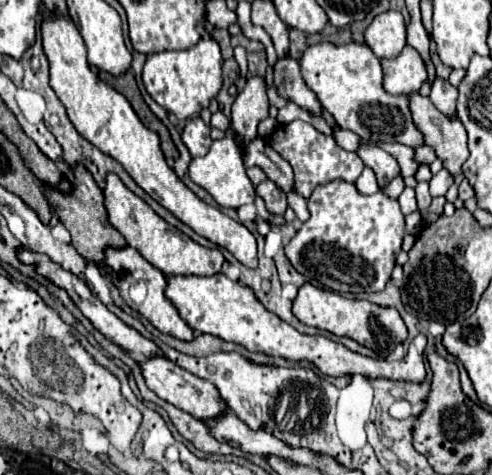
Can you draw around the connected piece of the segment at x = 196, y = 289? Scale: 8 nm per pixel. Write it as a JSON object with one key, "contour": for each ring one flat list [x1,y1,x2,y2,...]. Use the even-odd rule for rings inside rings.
{"contour":[[225,274,215,276,173,276,167,282,165,290,167,298,175,304,179,316,199,334,213,334,217,338,223,338,227,342,235,342,249,352,261,352,267,356,279,356,285,360,307,360,319,368,325,376,349,376,349,374,361,374,367,378,389,378,389,380,405,380,405,382,423,382,425,380,425,358,423,350,427,344,427,338,423,334,415,336,409,344,409,350,403,360,387,362,387,360,375,360,367,358,363,354,351,352,347,346,333,342,325,336,307,336,297,332,293,326,283,322,279,316,265,310,265,306,257,300,253,290,249,286,243,286,239,282,229,280]]}

